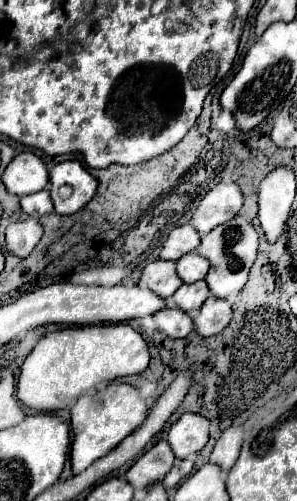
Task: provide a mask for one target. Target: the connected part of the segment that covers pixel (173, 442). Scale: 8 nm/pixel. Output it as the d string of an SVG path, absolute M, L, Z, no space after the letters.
M182 414L168 432L168 444L176 458L194 458L208 442L210 422L200 414Z

